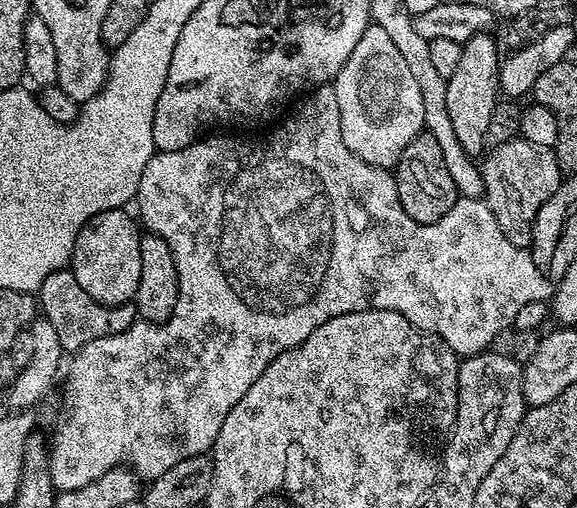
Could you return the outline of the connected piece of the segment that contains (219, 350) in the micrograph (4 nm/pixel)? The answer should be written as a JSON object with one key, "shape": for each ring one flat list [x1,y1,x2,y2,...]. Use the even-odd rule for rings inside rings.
{"shape":[[334,85,315,87,307,100,296,114,288,113,278,125,271,128,276,130,268,129,264,138,219,132,214,136,200,137,199,141,177,152,160,150,151,157,149,164,145,164,137,195,138,217,142,225,150,233,161,236,161,240,169,244,169,252,173,252,173,264,177,264,177,308,173,308,173,312,163,322,139,320,131,329,117,336,98,338,93,340,93,344,85,344,85,348,74,351,72,358,75,359,67,374,67,391,63,394,67,415,55,439,52,437,49,442,51,482,56,491,85,488,85,484,97,480,97,476,105,476,105,472,115,466,126,466,134,470,140,479,150,480,161,476,161,472,169,472,173,464,189,460,189,456,207,454,215,445,221,424,225,424,225,416,229,416,229,412,233,412,233,404,237,404,237,400,241,400,241,396,245,396,245,392,257,384,257,376,261,376,261,372,265,372,265,368,269,368,269,364,273,364,281,352,301,345,313,331,325,324,325,320,333,320,333,316,345,316,349,312,362,310,392,310,403,314,405,320,412,322,417,329,436,334,445,340,445,344,449,344,449,348,453,348,456,354,470,356,484,353,490,347,487,345,506,326,510,327,514,323,517,312,521,312,524,304,547,302,552,297,552,279,546,278,541,268,533,264,530,249,511,243,505,232,501,232,501,224,497,224,486,201,460,197,450,212,441,216,441,220,428,226,414,222,405,208,401,208,394,173,390,169,361,160,361,156,345,148,345,140,341,136,341,108,337,104]]}

